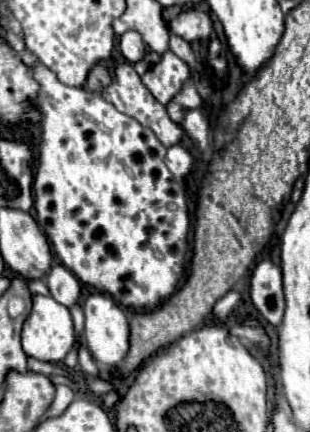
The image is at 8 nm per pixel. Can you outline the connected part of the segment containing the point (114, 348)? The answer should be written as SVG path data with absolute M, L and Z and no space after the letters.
M92 293L86 301L84 301L84 317L86 317L86 325L84 325L84 339L86 339L86 347L90 349L92 357L104 365L118 365L124 355L128 353L128 319L126 313L120 309L120 305L106 293Z

